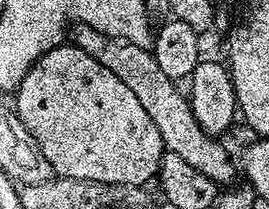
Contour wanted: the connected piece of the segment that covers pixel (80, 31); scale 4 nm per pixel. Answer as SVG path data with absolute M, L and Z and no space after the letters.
M72 23L70 27L71 46L82 49L82 53L90 53L98 65L106 65L114 77L119 77L128 88L138 97L142 109L154 121L158 133L162 133L162 141L168 151L178 153L186 165L194 165L198 173L206 173L210 181L217 185L228 185L237 178L238 167L232 164L226 148L220 144L219 138L213 137L198 125L198 121L192 112L192 106L188 104L188 96L178 88L177 80L166 77L158 66L158 61L152 56L151 50L142 45L134 45L134 41L126 41L122 37L110 37L106 33L98 33L98 29L90 29L85 23Z

